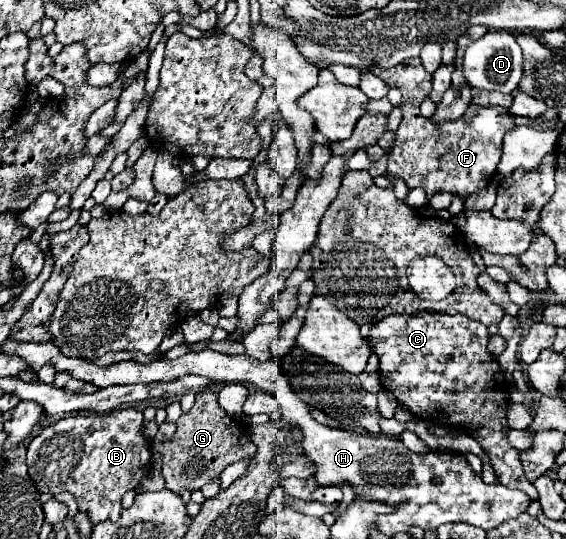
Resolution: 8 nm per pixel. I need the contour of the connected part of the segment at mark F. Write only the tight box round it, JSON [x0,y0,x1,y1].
[370,57,516,197]

